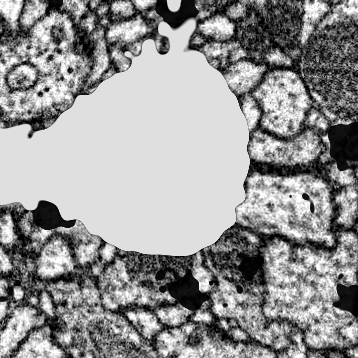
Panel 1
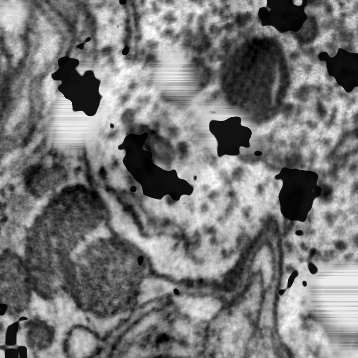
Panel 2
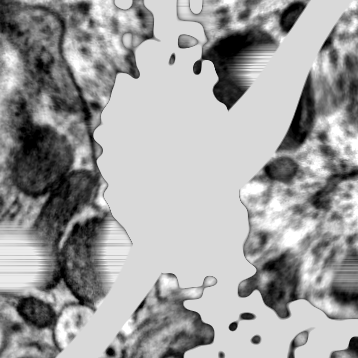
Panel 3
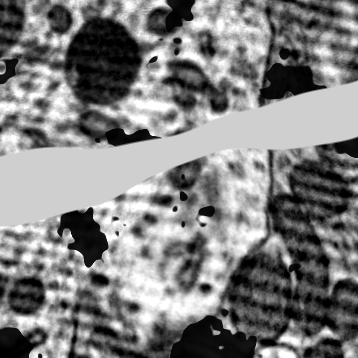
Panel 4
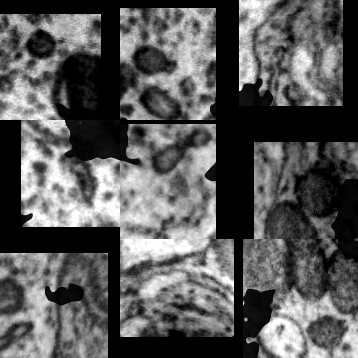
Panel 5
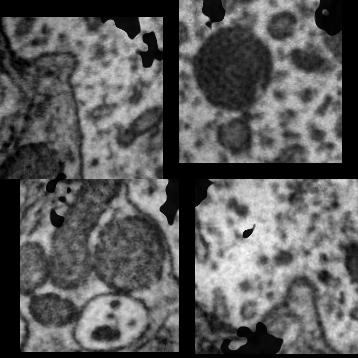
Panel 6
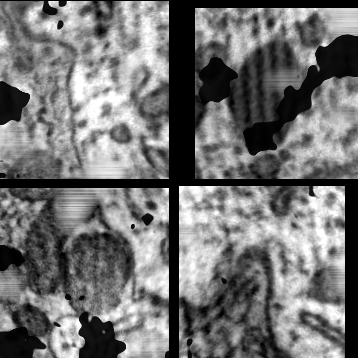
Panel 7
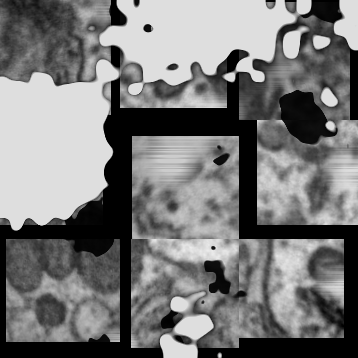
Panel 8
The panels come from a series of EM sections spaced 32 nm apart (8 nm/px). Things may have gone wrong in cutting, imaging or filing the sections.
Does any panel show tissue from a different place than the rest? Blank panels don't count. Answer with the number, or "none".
1

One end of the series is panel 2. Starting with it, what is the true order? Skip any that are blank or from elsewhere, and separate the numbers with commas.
2, 8, 5, 7, 3, 4, 6

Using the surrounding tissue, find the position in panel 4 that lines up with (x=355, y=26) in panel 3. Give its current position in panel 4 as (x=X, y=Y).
(x=29, y=15)

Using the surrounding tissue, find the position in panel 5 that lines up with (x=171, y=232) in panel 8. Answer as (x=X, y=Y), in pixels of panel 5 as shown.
(x=169, y=224)

